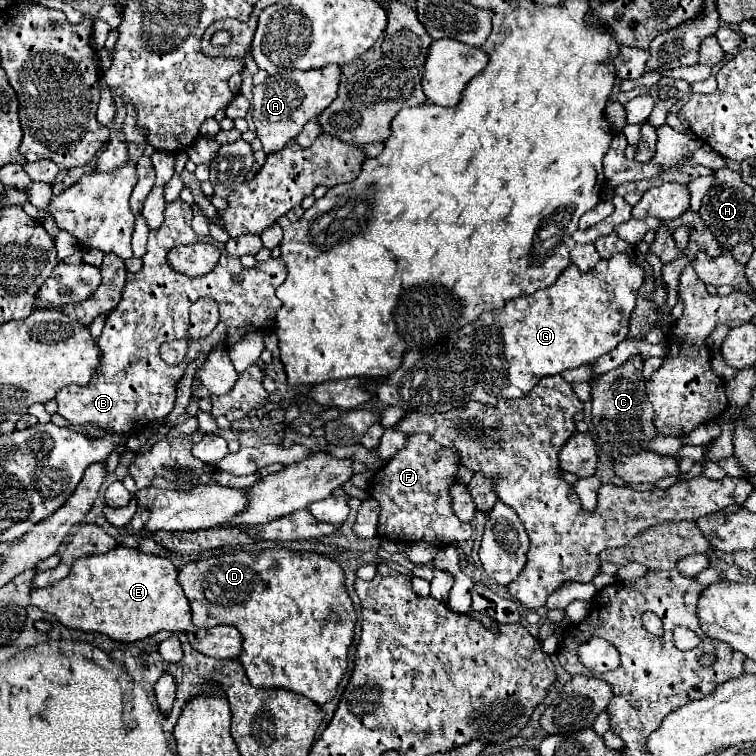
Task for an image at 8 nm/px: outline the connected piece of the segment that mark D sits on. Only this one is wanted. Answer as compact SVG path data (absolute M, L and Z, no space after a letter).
M260 550L260 552L232 552L212 556L186 564L178 582L184 588L192 606L192 622L198 628L206 626L234 626L242 634L240 662L248 682L256 688L284 688L308 696L318 706L326 704L348 666L348 646L354 636L356 612L344 588L344 572L338 562L318 554L298 554L290 550Z

